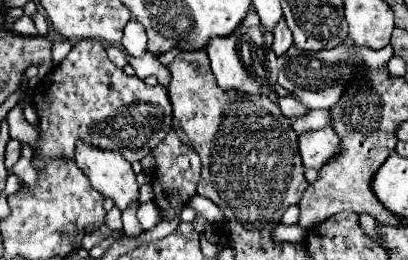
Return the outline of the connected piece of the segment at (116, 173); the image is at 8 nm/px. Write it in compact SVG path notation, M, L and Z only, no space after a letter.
M77 141L75 163L85 173L93 189L111 197L121 211L139 197L139 185L131 163L125 161L121 153L117 155L107 149L97 149L85 141Z

